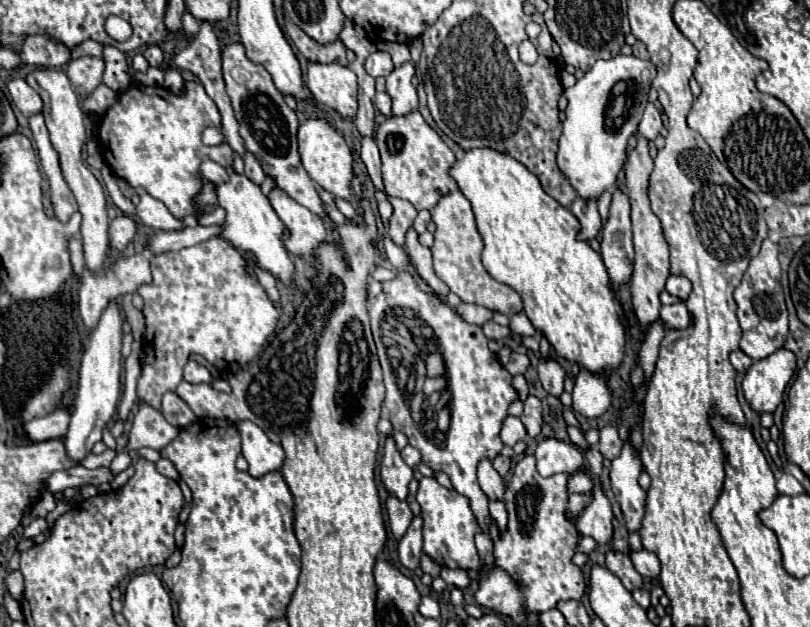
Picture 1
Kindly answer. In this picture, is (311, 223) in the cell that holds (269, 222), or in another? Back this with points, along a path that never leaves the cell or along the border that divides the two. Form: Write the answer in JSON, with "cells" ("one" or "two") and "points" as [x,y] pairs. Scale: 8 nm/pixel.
{"cells":"two","points":[[269,197],[273,210],[275,210],[279,220],[283,223],[282,241],[289,253]]}

